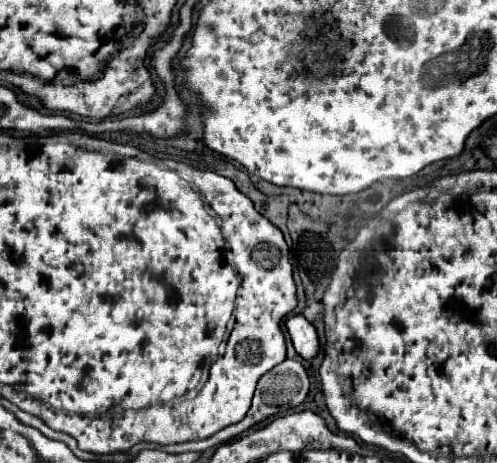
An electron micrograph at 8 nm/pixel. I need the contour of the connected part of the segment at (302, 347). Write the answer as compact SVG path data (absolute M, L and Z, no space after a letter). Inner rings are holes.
M293 315L287 319L287 329L293 341L295 351L303 359L313 359L319 353L319 337L315 327L303 317L303 315Z

